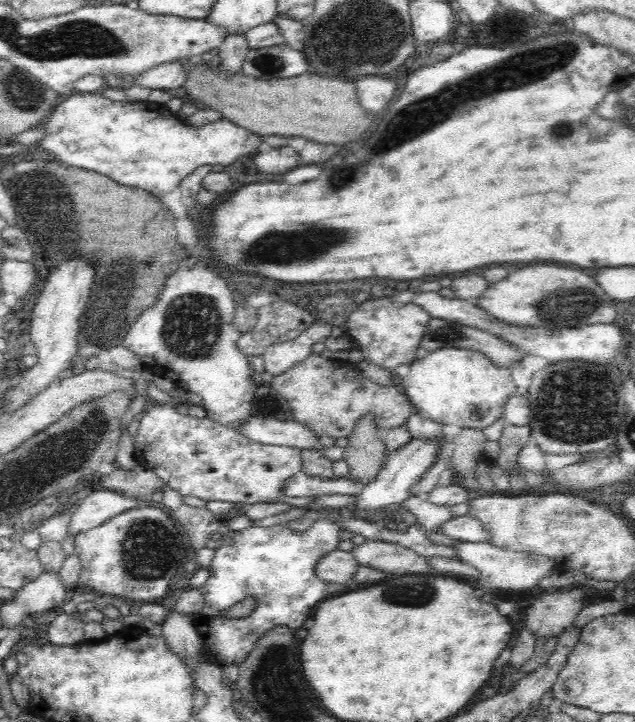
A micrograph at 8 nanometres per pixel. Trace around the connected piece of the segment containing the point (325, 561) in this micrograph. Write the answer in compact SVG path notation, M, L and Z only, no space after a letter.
M336 548L318 560L314 574L320 577L320 580L342 589L346 582L350 582L350 578L358 568L359 565L350 551Z

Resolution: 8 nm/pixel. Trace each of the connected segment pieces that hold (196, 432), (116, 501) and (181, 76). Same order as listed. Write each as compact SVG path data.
M164 402L145 409L139 430L133 439L141 466L145 469L153 470L162 481L166 482L166 484L172 487L177 493L180 493L181 496L194 496L194 498L200 498L200 500L218 500L222 502L231 502L237 505L256 504L256 502L278 502L278 500L282 500L282 489L280 489L282 488L282 484L284 484L290 476L294 476L297 472L301 471L302 459L300 459L300 449L258 444L256 441L251 441L248 437L245 437L241 432L235 432L224 426L220 427L220 424L217 424L206 417L202 420L195 420L190 415L182 416L182 414L177 412L176 405L177 404L175 403Z
M96 491L94 494L83 498L82 502L79 502L78 508L70 516L70 522L68 522L68 528L66 528L66 536L75 540L76 536L81 532L98 528L98 526L110 520L112 516L147 503L148 501L121 495L117 492Z
M178 61L156 65L138 75L133 77L133 86L150 88L151 91L174 90L187 80L186 69Z

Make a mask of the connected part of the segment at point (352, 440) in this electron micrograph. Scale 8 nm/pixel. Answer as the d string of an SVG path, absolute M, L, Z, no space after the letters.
M369 413L356 422L352 434L347 436L342 458L348 466L346 477L352 479L354 484L367 484L382 470L388 450L379 439L378 431L376 421Z

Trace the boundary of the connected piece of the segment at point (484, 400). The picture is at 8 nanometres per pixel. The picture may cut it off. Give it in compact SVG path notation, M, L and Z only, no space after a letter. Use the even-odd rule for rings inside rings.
M445 347L432 353L421 354L420 358L414 360L410 365L410 372L396 382L411 402L415 412L422 417L430 418L443 425L452 423L461 428L469 427L482 430L502 418L508 399L519 393L519 389L512 380L511 367L496 366L495 362L489 358L480 351Z

